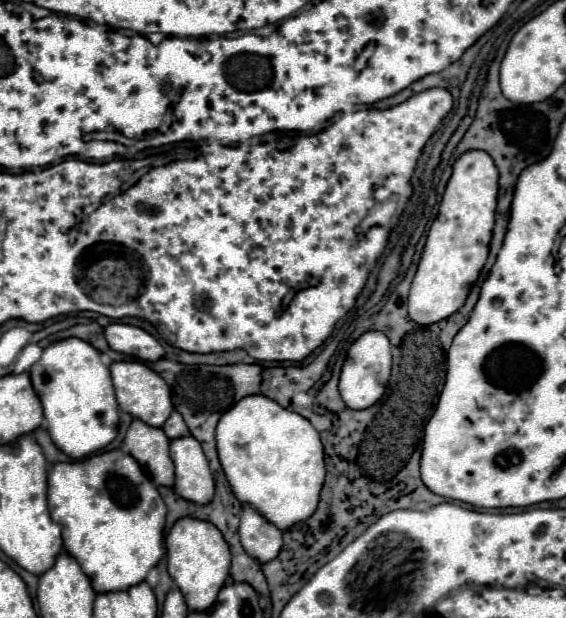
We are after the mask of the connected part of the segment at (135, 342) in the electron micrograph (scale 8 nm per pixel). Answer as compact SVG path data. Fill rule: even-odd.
M114 322L104 330L104 334L112 350L132 356L140 362L156 362L164 356L164 348L160 346L160 342L142 328Z

